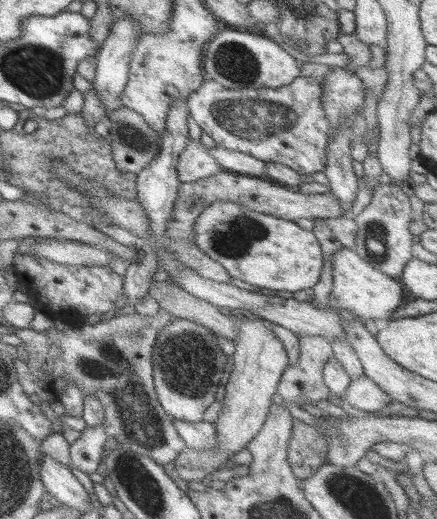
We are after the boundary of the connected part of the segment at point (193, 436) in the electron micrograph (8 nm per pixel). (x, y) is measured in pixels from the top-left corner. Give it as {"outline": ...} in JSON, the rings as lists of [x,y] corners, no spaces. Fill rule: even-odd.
{"outline":[[[171,419],[171,422],[187,449],[209,451],[217,445],[217,433],[211,423],[202,420],[186,423],[175,419]]]}

